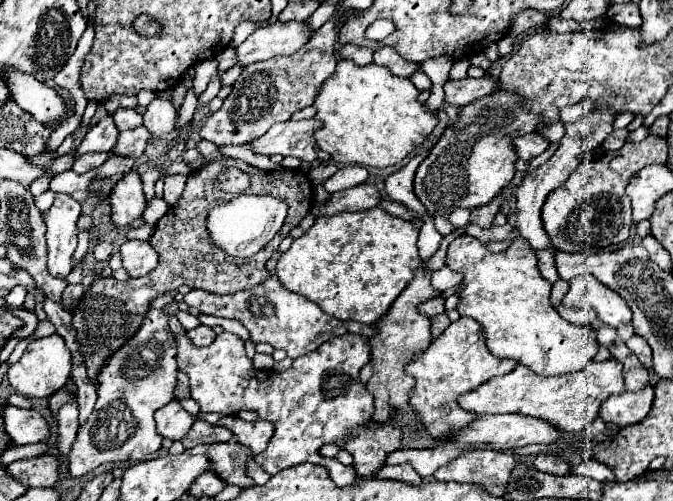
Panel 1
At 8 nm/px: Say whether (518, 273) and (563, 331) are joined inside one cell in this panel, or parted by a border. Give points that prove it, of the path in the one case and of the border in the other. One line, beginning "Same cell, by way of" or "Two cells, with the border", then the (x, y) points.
Same cell, by way of (517, 279), (515, 298)

